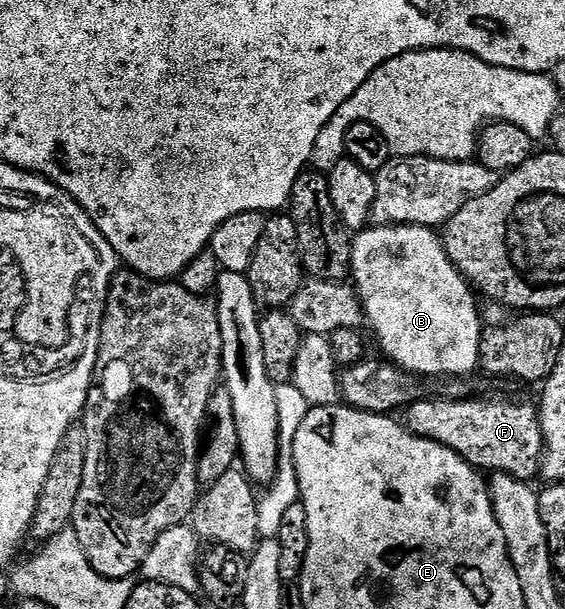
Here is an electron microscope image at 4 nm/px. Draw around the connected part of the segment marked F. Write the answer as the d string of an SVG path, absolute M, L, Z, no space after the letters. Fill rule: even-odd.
M423 396L406 407L405 422L416 432L449 430L455 440L455 451L483 472L511 474L524 480L538 475L543 461L543 426L539 423L539 412L527 402L514 402L511 398L428 398Z

